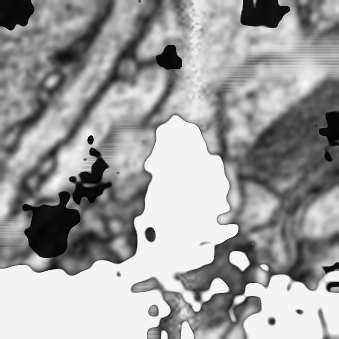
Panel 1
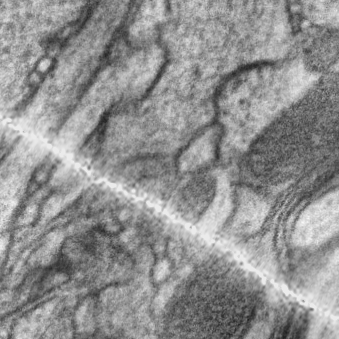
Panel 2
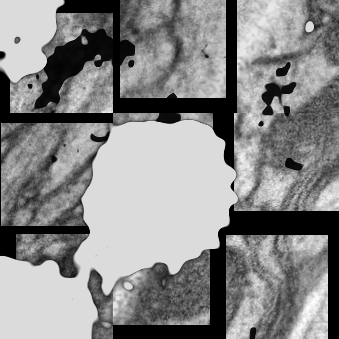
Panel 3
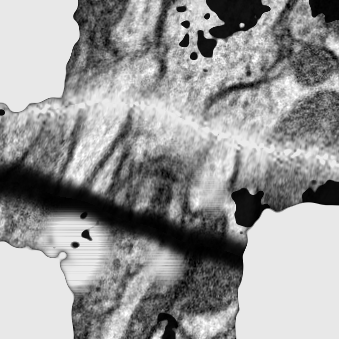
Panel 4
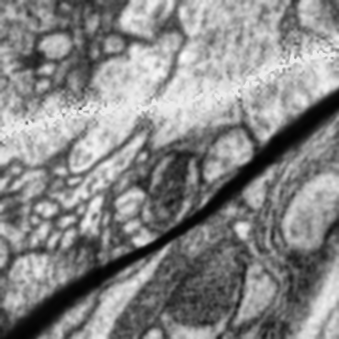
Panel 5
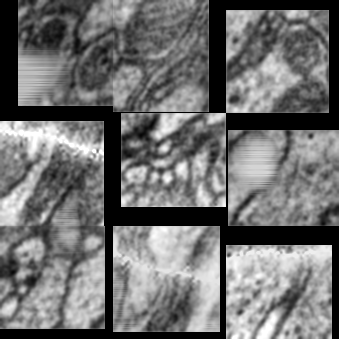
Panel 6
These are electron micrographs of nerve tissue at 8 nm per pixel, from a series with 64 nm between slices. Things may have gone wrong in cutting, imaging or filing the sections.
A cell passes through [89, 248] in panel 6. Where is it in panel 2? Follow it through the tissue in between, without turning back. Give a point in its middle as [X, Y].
[120, 48]

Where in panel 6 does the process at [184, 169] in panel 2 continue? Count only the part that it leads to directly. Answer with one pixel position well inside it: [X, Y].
[109, 11]

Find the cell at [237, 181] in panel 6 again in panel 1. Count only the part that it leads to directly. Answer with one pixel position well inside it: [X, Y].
[125, 104]

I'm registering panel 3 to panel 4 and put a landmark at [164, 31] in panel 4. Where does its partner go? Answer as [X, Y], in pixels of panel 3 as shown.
[179, 5]

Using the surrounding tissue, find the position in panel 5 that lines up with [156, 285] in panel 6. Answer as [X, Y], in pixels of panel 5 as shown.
[268, 283]

